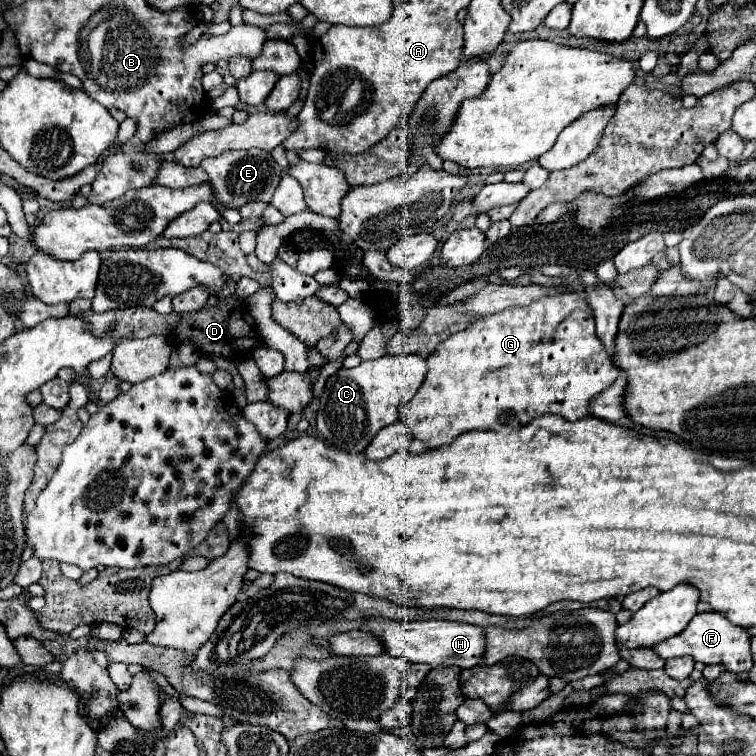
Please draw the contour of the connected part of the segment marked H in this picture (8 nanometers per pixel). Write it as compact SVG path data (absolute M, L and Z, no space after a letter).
M370 618L362 630L372 630L372 634L380 634L380 638L384 638L384 646L388 646L388 654L406 658L408 662L424 662L432 668L460 666L464 670L470 670L482 664L486 652L484 628L464 622L448 622L448 620L396 622L388 618Z

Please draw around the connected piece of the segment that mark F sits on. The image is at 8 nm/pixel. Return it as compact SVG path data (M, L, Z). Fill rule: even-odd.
M706 612L706 614L696 614L696 618L692 618L684 634L678 634L676 638L670 638L668 642L654 646L652 650L664 660L676 656L690 656L702 664L722 664L728 672L748 672L752 668L750 638L752 634L748 632L748 628L732 624L722 612Z

